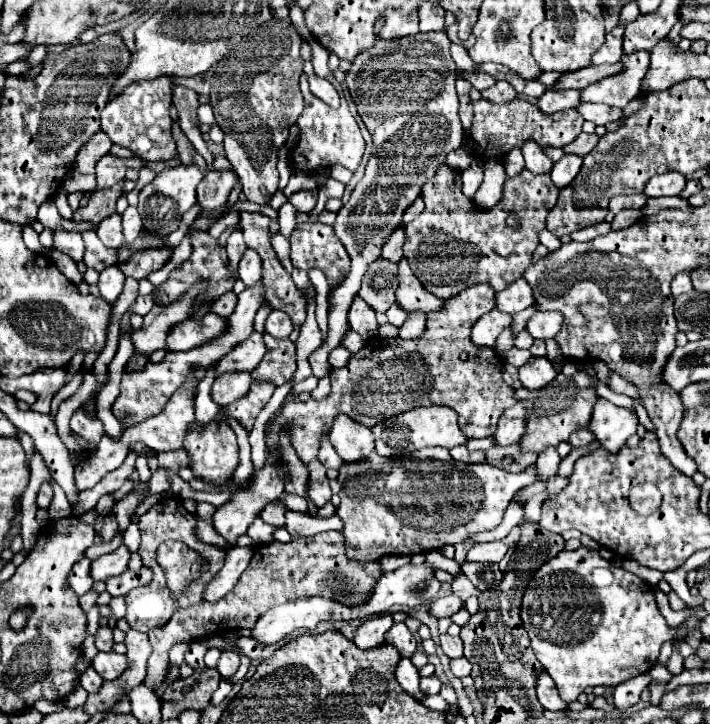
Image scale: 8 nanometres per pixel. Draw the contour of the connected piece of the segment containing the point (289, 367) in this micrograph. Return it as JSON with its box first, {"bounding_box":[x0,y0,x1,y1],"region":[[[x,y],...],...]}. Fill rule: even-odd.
{"bounding_box":[251,333,297,387],"region":[[[265,333],[267,353],[255,371],[251,371],[257,381],[271,381],[276,387],[287,383],[297,369],[296,348],[291,339],[275,339]]]}

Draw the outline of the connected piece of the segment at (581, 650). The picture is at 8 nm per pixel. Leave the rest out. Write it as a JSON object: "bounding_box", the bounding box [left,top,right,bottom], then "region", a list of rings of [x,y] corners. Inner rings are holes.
{"bounding_box":[521,547,693,703],"region":[[[579,547],[577,551],[561,551],[559,555],[544,563],[541,569],[537,569],[523,597],[521,619],[529,633],[531,647],[539,663],[555,681],[559,695],[565,703],[575,701],[579,693],[583,693],[587,687],[615,687],[621,681],[649,671],[657,663],[661,645],[667,641],[673,643],[683,657],[689,657],[693,653],[693,649],[687,643],[687,637],[679,639],[679,627],[669,627],[665,617],[659,613],[653,591],[645,581],[641,581],[633,573],[623,571],[621,567],[615,567],[597,551],[589,551],[585,547]],[[581,607],[583,621],[579,623],[583,623],[583,627],[575,627],[575,623],[571,621],[577,621],[581,617],[581,613],[577,613]]]}

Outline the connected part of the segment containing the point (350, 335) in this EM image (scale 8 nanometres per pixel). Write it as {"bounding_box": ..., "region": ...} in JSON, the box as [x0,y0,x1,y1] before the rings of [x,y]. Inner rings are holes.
{"bounding_box":[341,329,365,355],"region":[[[349,329],[343,336],[341,345],[343,345],[352,355],[355,355],[359,349],[365,346],[365,340],[358,333]]]}

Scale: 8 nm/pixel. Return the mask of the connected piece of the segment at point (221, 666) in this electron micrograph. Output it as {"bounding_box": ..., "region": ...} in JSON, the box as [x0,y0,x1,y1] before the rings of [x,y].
{"bounding_box":[217,651,239,677],"region":[[[223,651],[221,659],[217,663],[217,671],[223,677],[231,677],[231,675],[235,675],[237,669],[239,669],[239,655],[233,653],[233,651]]]}

